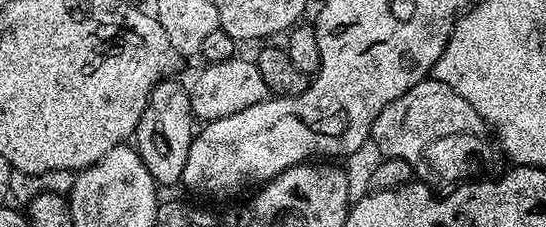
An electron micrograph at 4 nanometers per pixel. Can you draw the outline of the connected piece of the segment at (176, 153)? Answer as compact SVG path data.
M173 77L163 79L159 85L155 85L155 89L151 89L151 97L147 97L147 105L143 109L143 117L139 117L135 136L135 146L143 165L147 165L151 177L158 185L181 183L183 165L187 165L187 153L195 134L189 87L177 81Z

